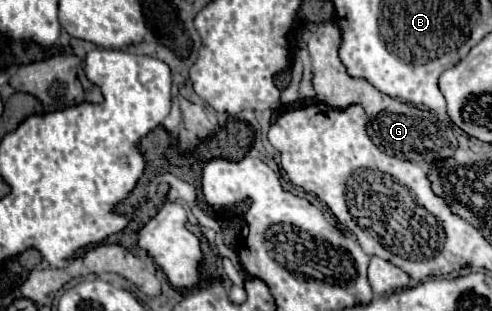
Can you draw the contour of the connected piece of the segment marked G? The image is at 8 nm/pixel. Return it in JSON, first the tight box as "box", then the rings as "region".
{"box":[307,22,457,166],"region":[[[321,22],[317,26],[317,32],[307,42],[313,70],[315,70],[313,86],[321,102],[327,102],[335,108],[347,108],[353,102],[361,104],[371,118],[369,120],[371,140],[377,144],[379,150],[383,148],[383,152],[389,156],[397,156],[401,160],[427,166],[427,164],[443,162],[455,154],[457,136],[451,128],[441,126],[439,118],[433,112],[421,110],[407,102],[399,102],[391,98],[381,90],[375,90],[375,86],[371,86],[365,78],[351,78],[339,58],[339,46],[341,46],[341,30],[333,22]]]}

